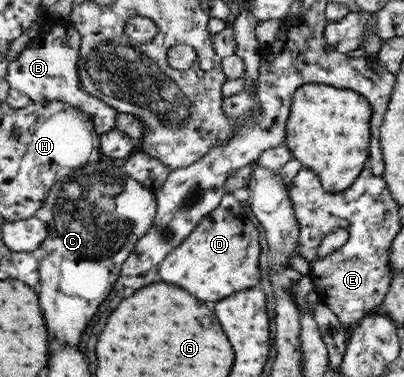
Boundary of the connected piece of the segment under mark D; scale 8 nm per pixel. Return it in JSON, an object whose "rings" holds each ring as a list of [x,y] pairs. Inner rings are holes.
{"rings":[[[232,192],[223,196],[224,207],[220,207],[220,211],[212,210],[212,215],[208,215],[204,223],[199,223],[200,227],[196,226],[192,235],[188,235],[188,243],[184,243],[180,251],[172,251],[172,255],[164,259],[164,267],[160,267],[160,275],[164,275],[162,281],[176,283],[204,301],[220,301],[232,293],[256,288],[260,281],[260,243],[256,225]]]}

